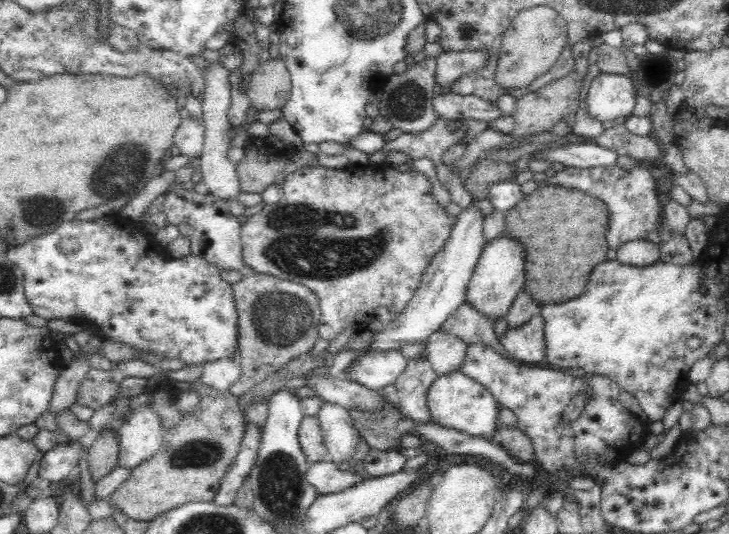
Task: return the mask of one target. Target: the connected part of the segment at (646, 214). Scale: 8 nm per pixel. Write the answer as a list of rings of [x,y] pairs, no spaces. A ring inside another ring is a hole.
[[[636,161],[632,168],[626,168],[617,163],[598,165],[590,168],[565,167],[560,172],[553,172],[546,182],[550,185],[574,187],[598,199],[604,200],[610,211],[610,230],[608,230],[608,247],[617,252],[624,244],[633,240],[646,240],[650,232],[657,232],[662,222],[663,207],[656,196],[654,174],[652,170]]]

